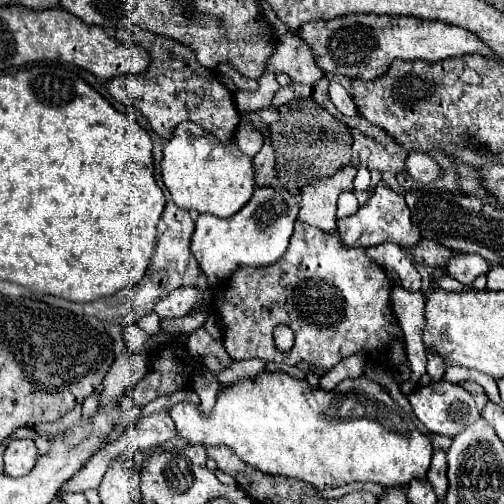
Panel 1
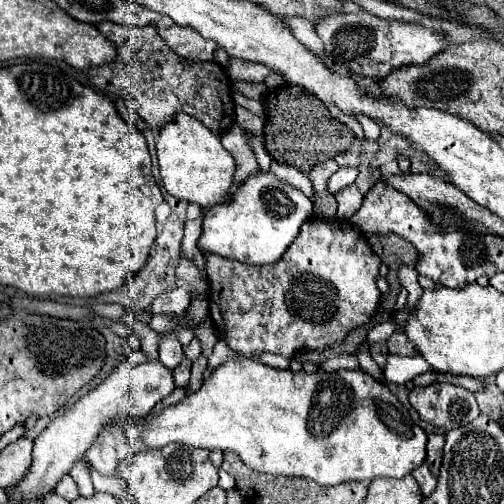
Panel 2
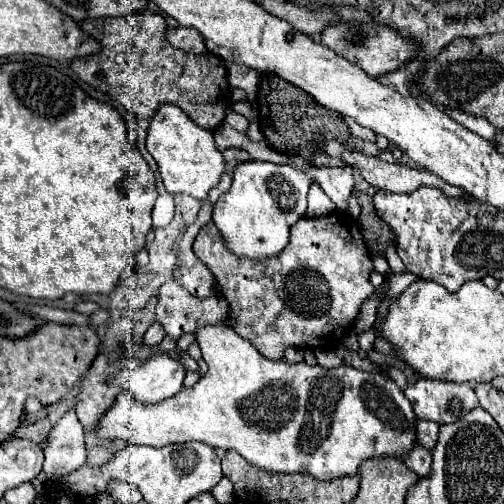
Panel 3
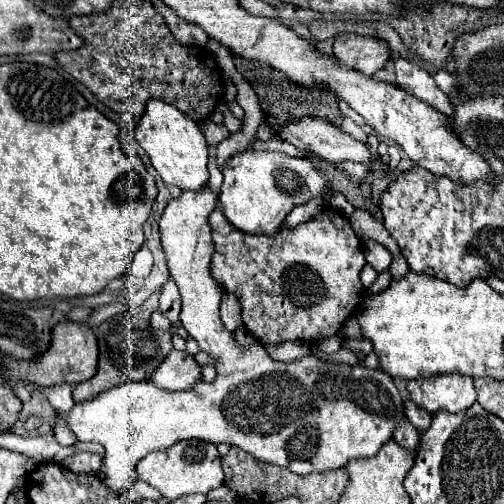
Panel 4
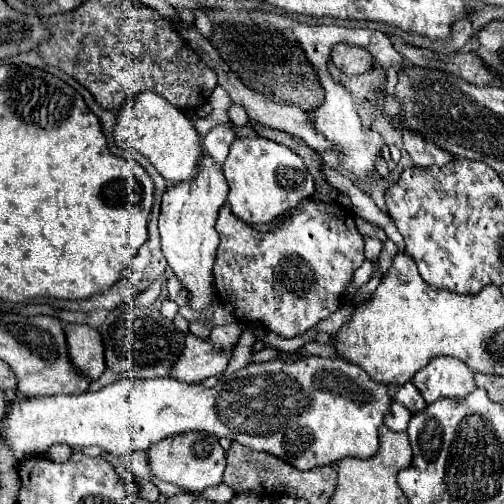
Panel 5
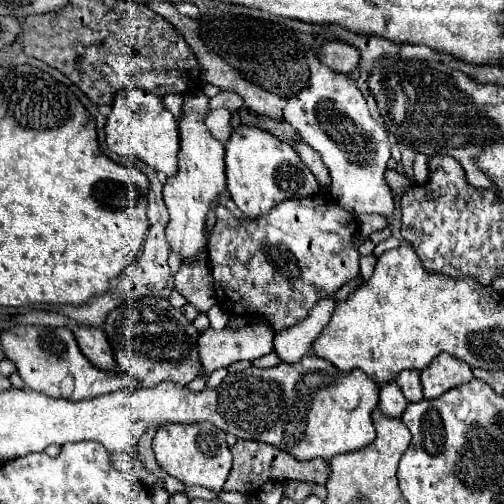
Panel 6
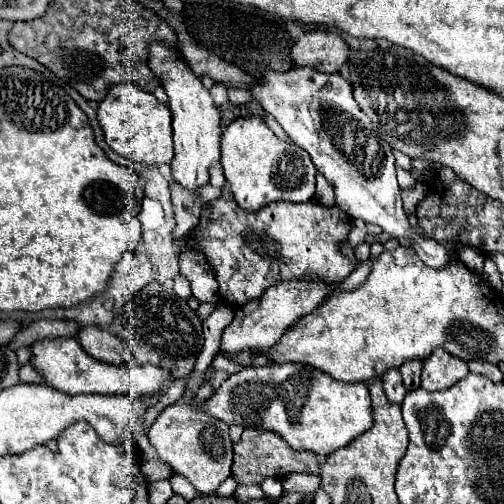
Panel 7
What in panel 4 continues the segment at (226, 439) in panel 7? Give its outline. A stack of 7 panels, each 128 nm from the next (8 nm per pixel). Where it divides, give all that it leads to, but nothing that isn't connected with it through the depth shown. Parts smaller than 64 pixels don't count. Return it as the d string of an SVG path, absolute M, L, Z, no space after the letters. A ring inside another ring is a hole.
M200 440L178 442L164 452L146 454L138 462L138 478L156 488L168 502L174 502L186 494L208 494L212 488L224 484L224 472L220 466L220 454L216 446Z

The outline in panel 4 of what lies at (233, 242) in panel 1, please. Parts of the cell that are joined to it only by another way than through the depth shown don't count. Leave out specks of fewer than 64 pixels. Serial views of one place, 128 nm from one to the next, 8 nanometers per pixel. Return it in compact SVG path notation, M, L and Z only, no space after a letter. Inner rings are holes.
M246 150L232 156L224 166L224 184L218 196L226 220L240 232L276 236L288 214L314 196L330 194L330 206L344 216L352 216L354 208L344 194L332 190L328 178L310 162L292 158L282 152Z

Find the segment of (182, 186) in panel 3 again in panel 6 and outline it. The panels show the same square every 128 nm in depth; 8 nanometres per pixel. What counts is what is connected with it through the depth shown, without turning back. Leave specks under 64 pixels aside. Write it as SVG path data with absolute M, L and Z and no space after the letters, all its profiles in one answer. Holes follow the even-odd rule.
M126 88L116 94L112 104L112 112L106 122L106 142L108 148L120 156L140 158L156 172L166 176L174 176L178 172L178 152L180 152L180 130L178 120L164 106L162 98L144 92L140 88Z

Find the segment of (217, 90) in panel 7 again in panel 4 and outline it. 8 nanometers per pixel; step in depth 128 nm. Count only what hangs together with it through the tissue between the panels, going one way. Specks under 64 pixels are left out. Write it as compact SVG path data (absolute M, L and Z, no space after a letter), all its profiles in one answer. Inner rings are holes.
M210 160L210 182L208 182L208 188L210 188L214 194L218 194L220 186L222 186L222 172L216 168L216 162Z

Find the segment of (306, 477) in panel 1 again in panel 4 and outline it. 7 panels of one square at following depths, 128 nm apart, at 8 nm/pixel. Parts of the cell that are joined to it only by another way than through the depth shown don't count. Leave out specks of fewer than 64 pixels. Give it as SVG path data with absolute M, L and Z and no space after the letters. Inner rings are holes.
M204 188L204 192L182 192L180 198L172 198L160 218L160 240L168 260L168 270L180 288L182 312L180 322L186 332L198 342L216 366L214 382L196 382L190 390L164 392L148 382L126 382L100 396L76 404L70 414L60 414L80 442L98 442L105 450L104 466L98 472L100 480L116 494L122 496L136 482L136 464L144 454L154 450L166 450L180 440L198 438L212 444L238 446L252 454L260 462L288 468L294 474L328 472L346 468L354 458L374 456L388 440L392 440L394 428L406 420L404 400L394 386L392 376L382 370L370 370L362 366L320 362L314 356L304 356L294 362L274 360L260 342L240 346L234 334L228 332L220 320L218 304L222 288L210 274L212 236L208 228L208 214L214 210L218 196Z

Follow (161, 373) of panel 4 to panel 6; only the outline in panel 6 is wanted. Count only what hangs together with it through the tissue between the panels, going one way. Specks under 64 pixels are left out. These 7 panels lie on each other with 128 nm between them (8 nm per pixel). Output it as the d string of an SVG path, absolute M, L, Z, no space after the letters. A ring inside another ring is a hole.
M258 320L254 324L246 324L240 330L204 330L198 340L198 358L202 364L202 374L210 376L216 368L228 368L232 362L238 360L256 360L262 358L272 350L272 338L274 338L274 328L268 324L268 320Z

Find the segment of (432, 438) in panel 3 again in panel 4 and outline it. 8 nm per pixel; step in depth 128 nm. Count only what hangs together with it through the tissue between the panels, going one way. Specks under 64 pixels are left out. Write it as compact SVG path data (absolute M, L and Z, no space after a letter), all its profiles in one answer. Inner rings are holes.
M406 400L406 418L418 432L426 432L432 424L432 416L428 416L428 412L424 412L422 408L416 408L410 400Z

